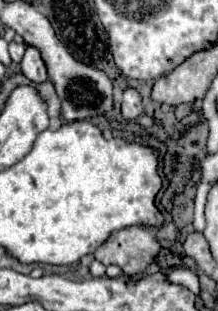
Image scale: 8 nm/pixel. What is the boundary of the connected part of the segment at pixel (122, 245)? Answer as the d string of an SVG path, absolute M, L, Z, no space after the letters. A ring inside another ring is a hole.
M130 226L110 234L106 244L94 250L96 260L102 264L118 264L128 278L142 274L150 264L160 242L154 238L152 230L146 226Z

